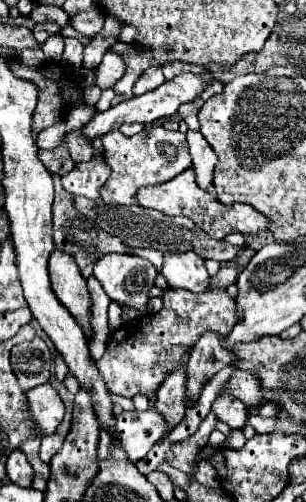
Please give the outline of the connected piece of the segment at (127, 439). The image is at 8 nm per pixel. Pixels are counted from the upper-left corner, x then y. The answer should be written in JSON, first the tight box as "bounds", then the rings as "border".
{"bounds":[116,409,166,463],"border":[[[154,409],[124,411],[124,415],[116,417],[116,429],[118,441],[128,453],[128,459],[136,463],[146,457],[154,443],[160,441],[166,431],[166,423],[164,417]]]}

